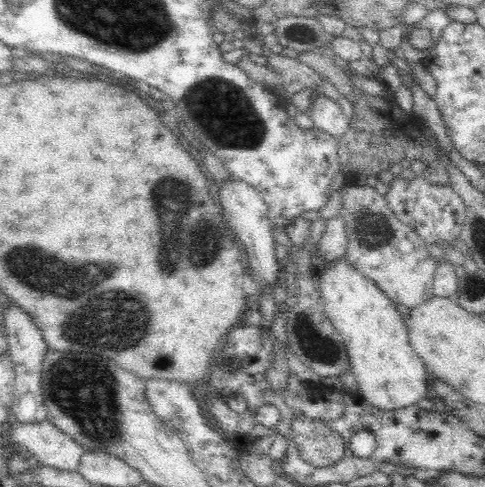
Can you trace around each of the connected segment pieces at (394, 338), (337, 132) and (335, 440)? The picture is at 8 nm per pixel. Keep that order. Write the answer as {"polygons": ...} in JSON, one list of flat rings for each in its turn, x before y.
{"polygons":[[[344,257,334,264,327,264,326,270,320,276,318,291,324,316,330,320,344,339,348,363,350,363,348,369,356,377,357,393,362,395,362,399,366,399,373,407,387,411,409,407,426,398,427,368,424,361,412,349,405,321,397,312,395,304,372,280,368,280,366,276,356,272,354,266]],[[316,91,309,115,314,121,314,126,322,132,341,139,349,131,349,120,342,113,339,103,326,97,323,93]],[[296,417,292,421,293,447,302,460,315,467,336,464,344,456,343,435,320,424,312,417]]]}

